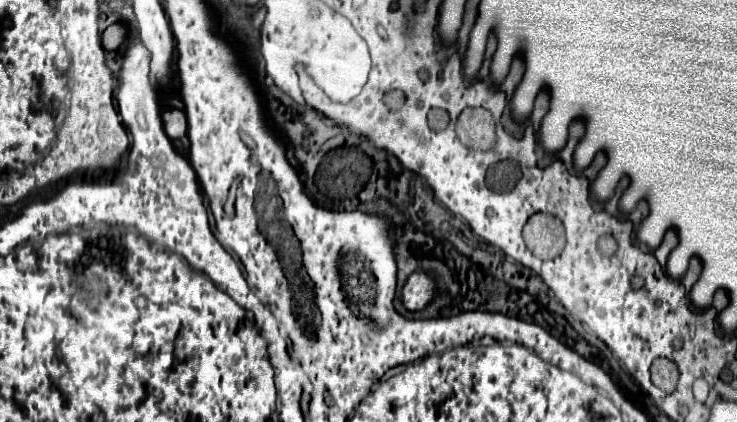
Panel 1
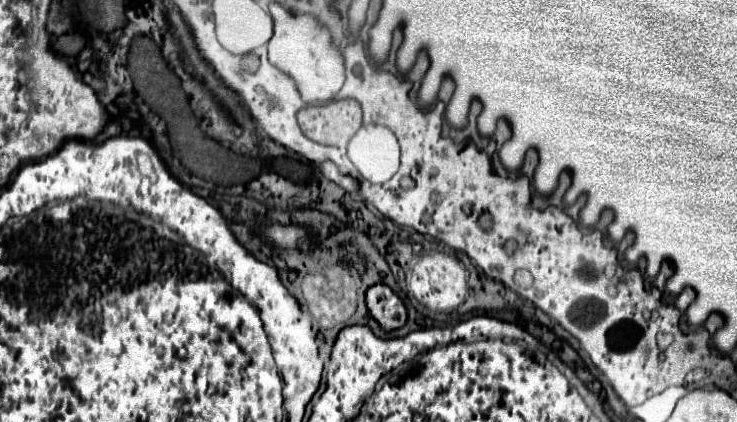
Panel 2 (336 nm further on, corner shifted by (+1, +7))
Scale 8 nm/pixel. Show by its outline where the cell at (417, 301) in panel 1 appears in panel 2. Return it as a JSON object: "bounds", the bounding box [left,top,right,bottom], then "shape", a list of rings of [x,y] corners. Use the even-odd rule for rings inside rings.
{"bounds":[366,283,406,331],"shape":[[[378,283],[366,291],[366,307],[382,329],[392,331],[406,323],[406,307],[390,287]]]}

